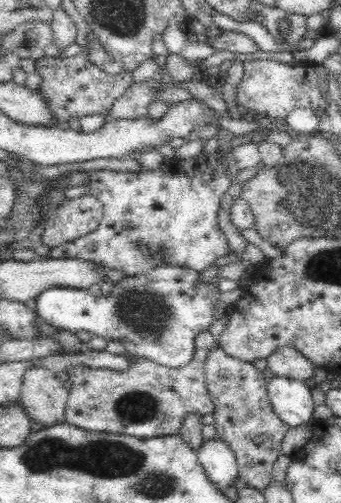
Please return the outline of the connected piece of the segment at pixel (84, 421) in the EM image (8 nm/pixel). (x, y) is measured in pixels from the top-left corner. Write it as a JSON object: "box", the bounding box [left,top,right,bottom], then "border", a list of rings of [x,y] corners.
{"box":[63,330,217,438],"border":[[[199,330],[193,338],[194,354],[192,360],[185,366],[171,368],[158,362],[143,357],[133,357],[134,360],[125,370],[111,370],[110,368],[89,368],[88,366],[74,366],[67,369],[69,382],[72,383],[68,390],[63,416],[65,422],[85,430],[95,432],[111,432],[113,434],[127,434],[137,438],[153,438],[155,436],[171,436],[181,432],[181,422],[185,414],[198,412],[209,414],[214,412],[214,402],[206,385],[204,362],[217,342],[215,336],[209,331]]]}

